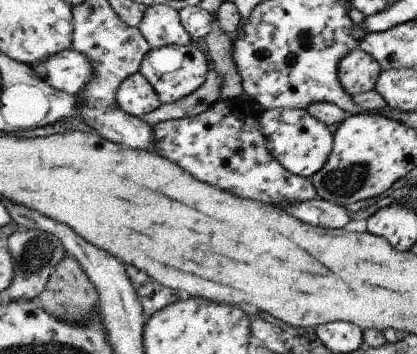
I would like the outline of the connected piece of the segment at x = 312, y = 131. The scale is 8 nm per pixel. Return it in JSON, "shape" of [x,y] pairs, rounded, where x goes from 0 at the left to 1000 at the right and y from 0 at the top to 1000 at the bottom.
{"shape":[[[635,308],[619,331],[638,418],[691,486],[739,503],[782,463],[799,415],[796,373],[734,308]]]}

